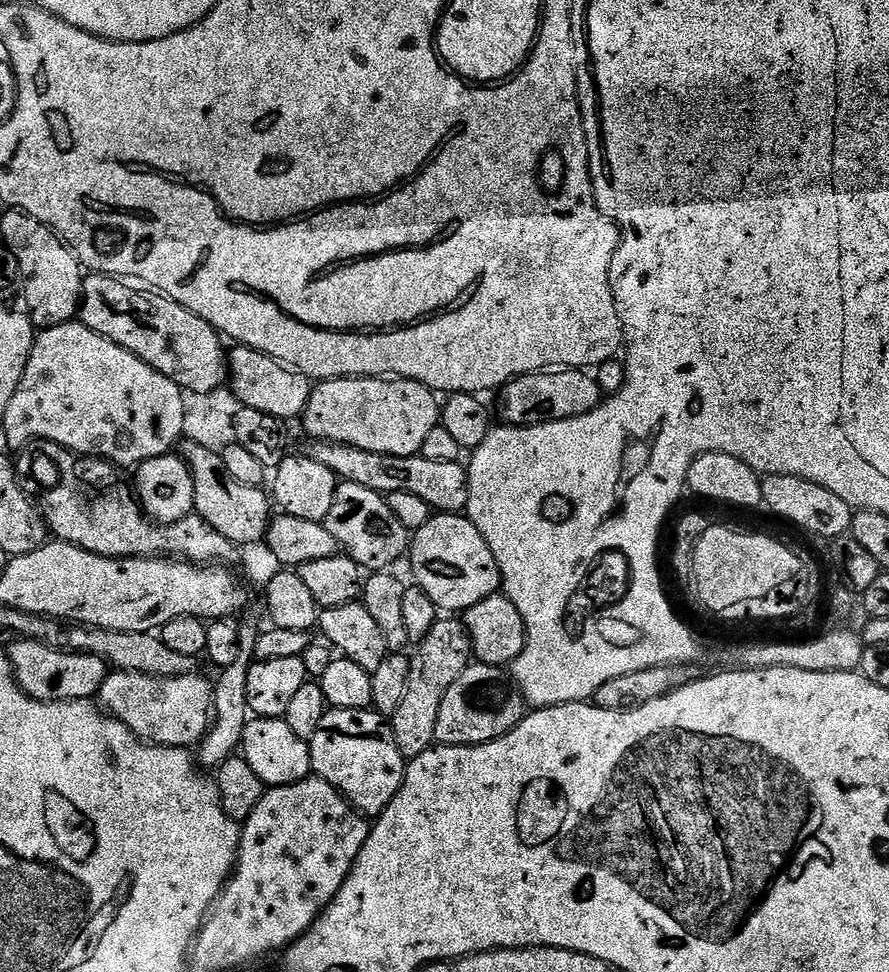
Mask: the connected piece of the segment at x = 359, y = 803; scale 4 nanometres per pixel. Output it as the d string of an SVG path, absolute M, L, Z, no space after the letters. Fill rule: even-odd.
M329 707L308 749L313 773L333 784L365 817L379 816L404 781L406 758L398 750L391 723L375 710Z

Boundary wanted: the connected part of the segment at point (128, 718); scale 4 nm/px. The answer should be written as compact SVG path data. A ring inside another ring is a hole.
M112 670L102 682L98 700L103 711L121 720L138 739L166 748L191 749L199 745L212 723L214 684L211 679L200 675L147 676Z

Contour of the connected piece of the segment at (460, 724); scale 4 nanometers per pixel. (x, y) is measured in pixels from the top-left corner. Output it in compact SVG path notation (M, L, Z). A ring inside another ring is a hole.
M473 662L468 669L446 690L446 698L442 698L442 710L438 710L438 726L436 727L436 744L463 748L470 744L489 744L491 740L497 740L505 736L508 731L518 726L526 715L524 696L519 688L510 683L510 676L503 667L495 664L482 664Z

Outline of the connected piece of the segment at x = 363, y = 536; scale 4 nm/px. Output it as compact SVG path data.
M343 482L337 483L334 503L330 506L330 514L326 514L326 518L322 523L326 526L326 530L330 530L330 534L334 534L334 538L340 544L340 552L369 573L391 569L393 567L391 564L403 552L405 555L410 548L408 528L402 526L402 522L398 522L398 518L394 518L394 510L390 510L387 499L379 492L366 490L366 486L345 484Z

